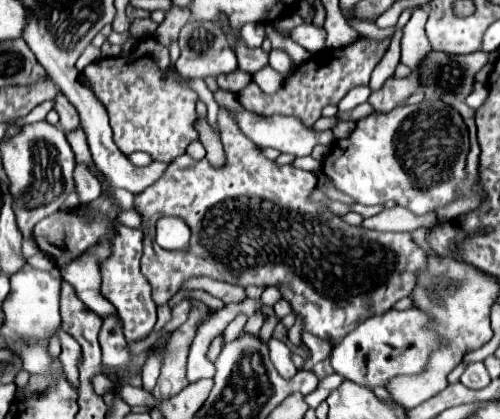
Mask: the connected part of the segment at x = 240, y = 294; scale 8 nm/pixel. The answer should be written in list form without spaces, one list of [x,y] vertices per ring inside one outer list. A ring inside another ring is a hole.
[[[192,278],[184,284],[184,290],[204,290],[204,292],[224,300],[226,304],[230,304],[230,302],[240,304],[240,302],[246,300],[246,290],[244,288],[232,286],[228,282],[216,282],[216,280],[210,280],[210,278]]]

